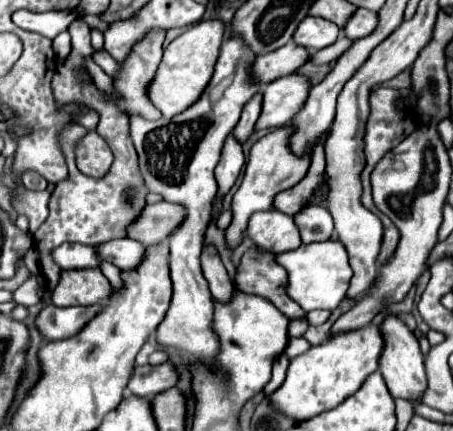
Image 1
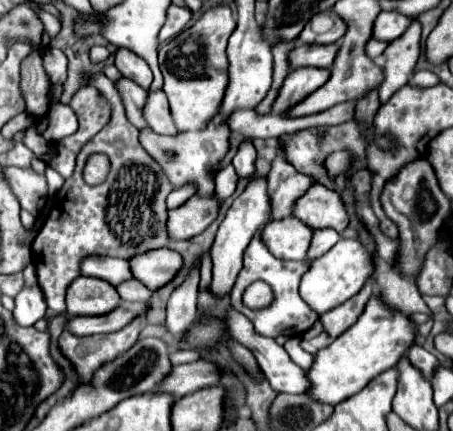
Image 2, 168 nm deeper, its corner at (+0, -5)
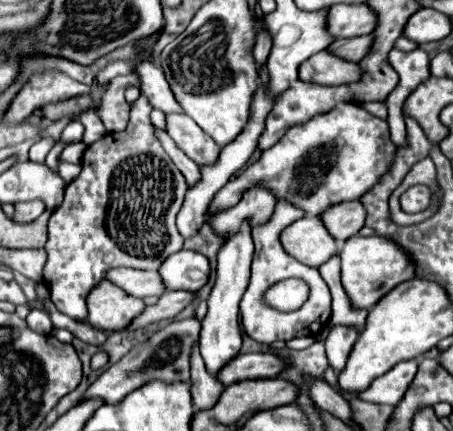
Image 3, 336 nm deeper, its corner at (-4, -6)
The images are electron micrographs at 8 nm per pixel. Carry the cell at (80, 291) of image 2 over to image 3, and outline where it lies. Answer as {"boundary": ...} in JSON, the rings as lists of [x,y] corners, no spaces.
{"boundary":[[[112,281],[100,283],[88,295],[88,323],[104,331],[124,331],[144,309],[142,299],[128,295]]]}

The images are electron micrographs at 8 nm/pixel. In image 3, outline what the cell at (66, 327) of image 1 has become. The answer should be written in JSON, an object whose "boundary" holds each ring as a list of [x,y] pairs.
{"boundary":[[[166,291],[156,305],[146,307],[144,315],[140,315],[140,319],[136,319],[136,323],[132,323],[130,329],[146,327],[146,325],[158,323],[158,321],[162,321],[162,319],[174,319],[174,317],[176,317],[182,309],[186,309],[194,299],[196,299],[196,295],[190,293],[190,291]]]}

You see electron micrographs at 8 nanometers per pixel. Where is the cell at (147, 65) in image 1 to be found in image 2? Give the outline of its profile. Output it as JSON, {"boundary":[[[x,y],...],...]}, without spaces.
{"boundary":[[[148,90],[146,104],[144,104],[144,120],[158,134],[176,134],[178,132],[170,118],[168,100],[166,100],[164,90]]]}

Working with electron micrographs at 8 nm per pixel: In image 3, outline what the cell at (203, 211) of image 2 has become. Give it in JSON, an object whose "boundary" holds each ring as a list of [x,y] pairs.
{"boundary":[[[344,101],[324,115],[290,127],[274,147],[264,151],[256,163],[230,179],[226,187],[216,193],[208,215],[218,209],[234,207],[250,187],[260,185],[276,199],[284,199],[306,215],[318,217],[336,203],[354,201],[368,193],[388,173],[394,157],[396,145],[390,141],[388,123],[368,113],[360,103]]]}

